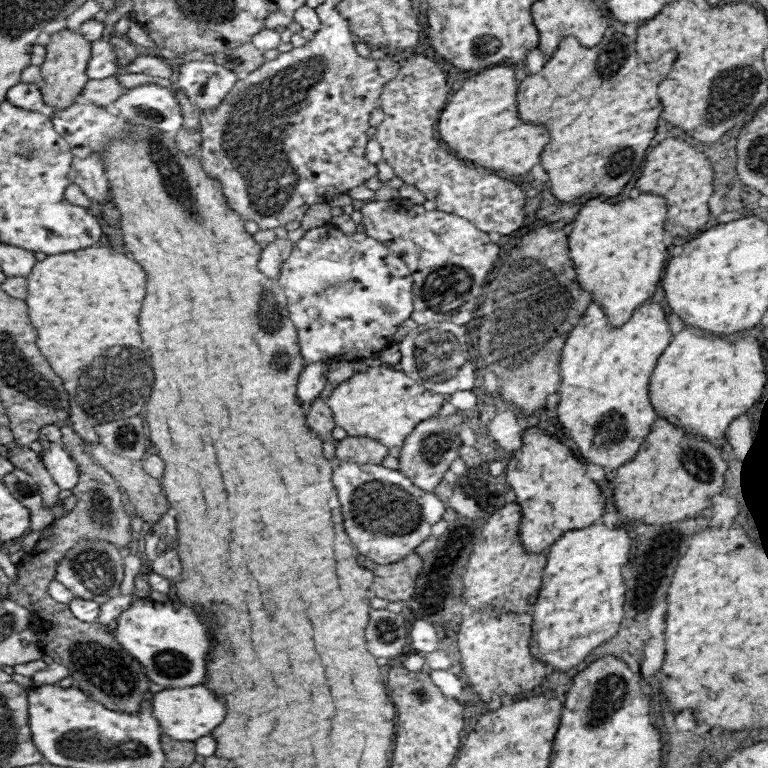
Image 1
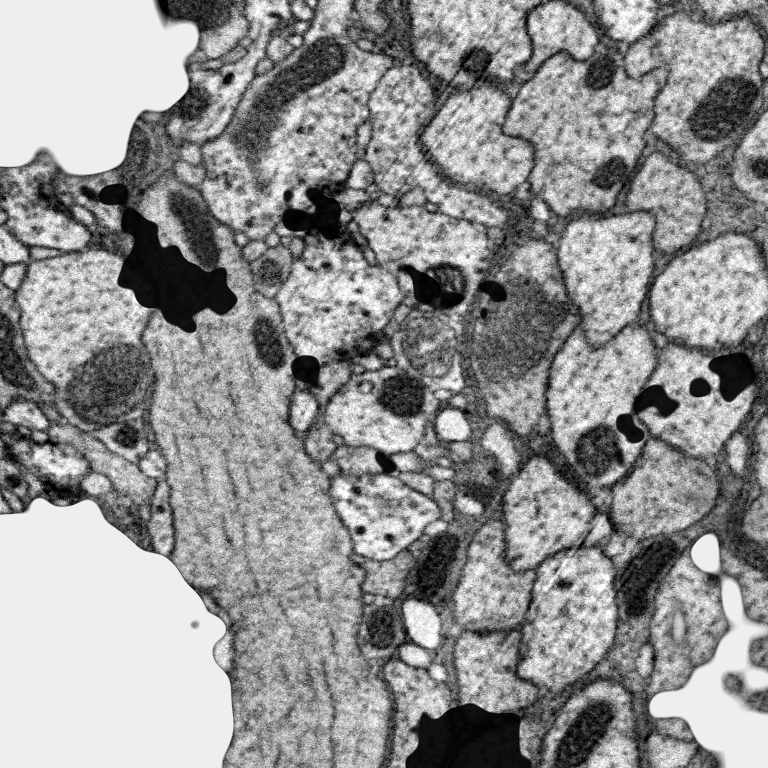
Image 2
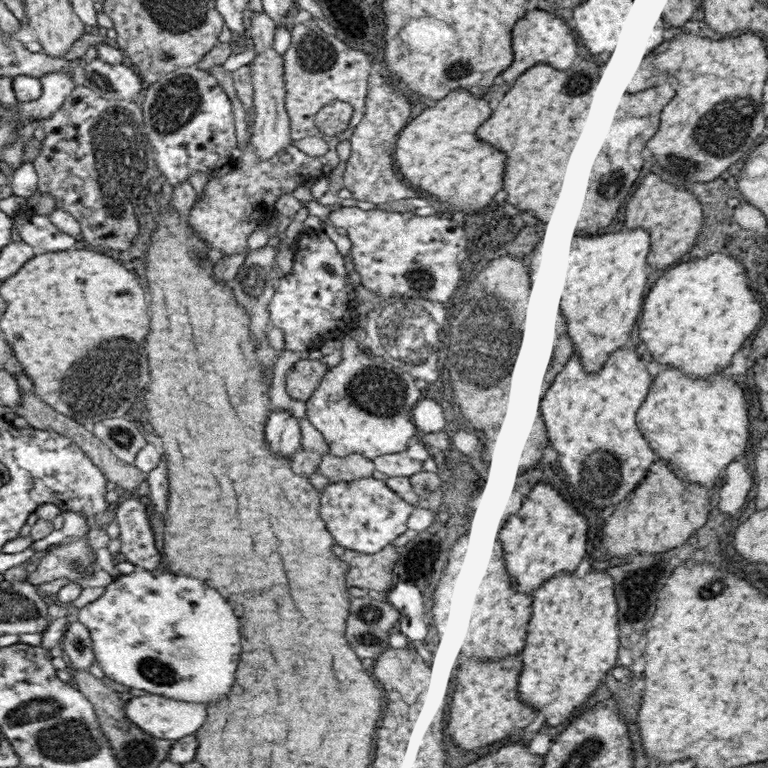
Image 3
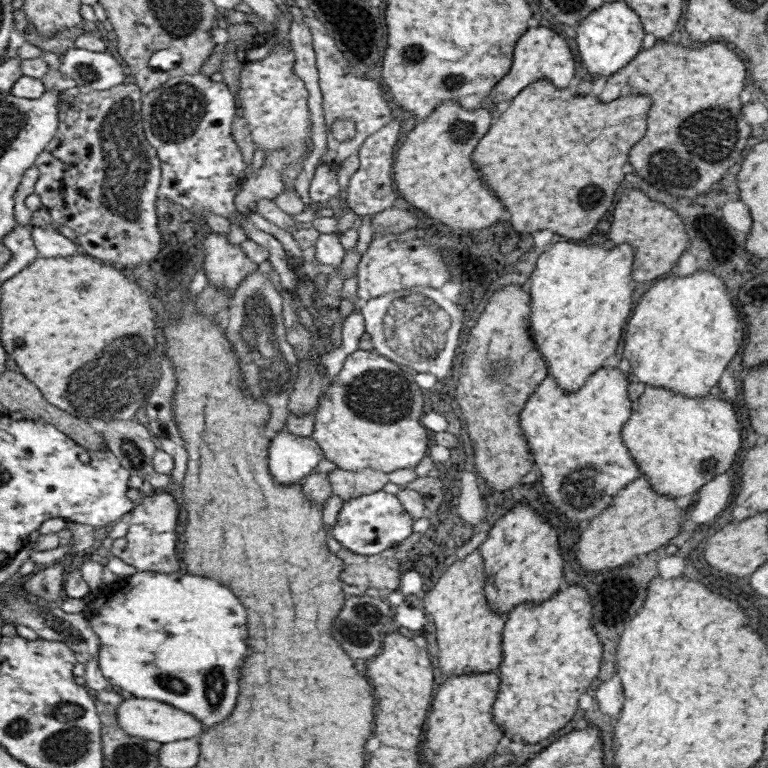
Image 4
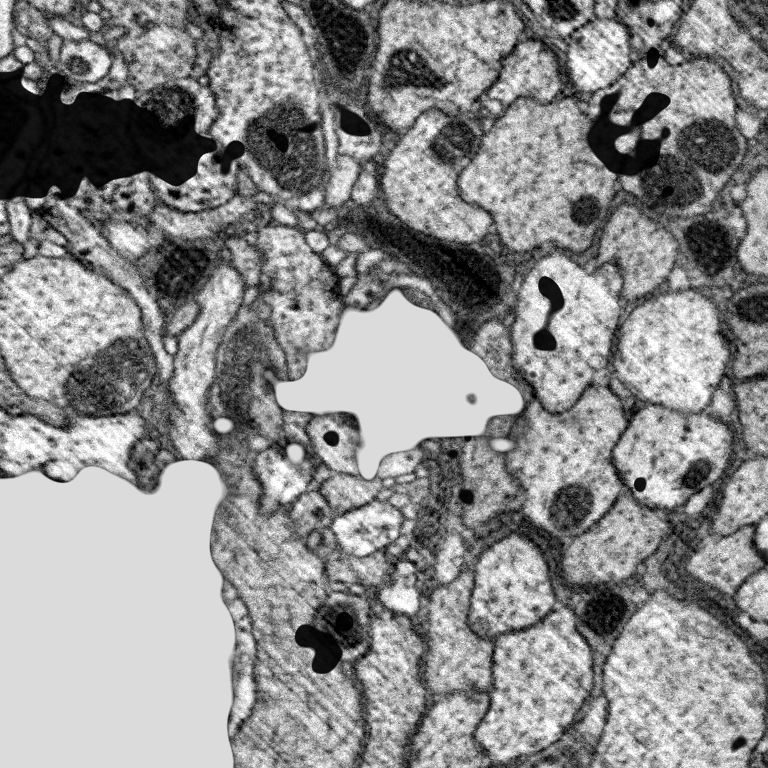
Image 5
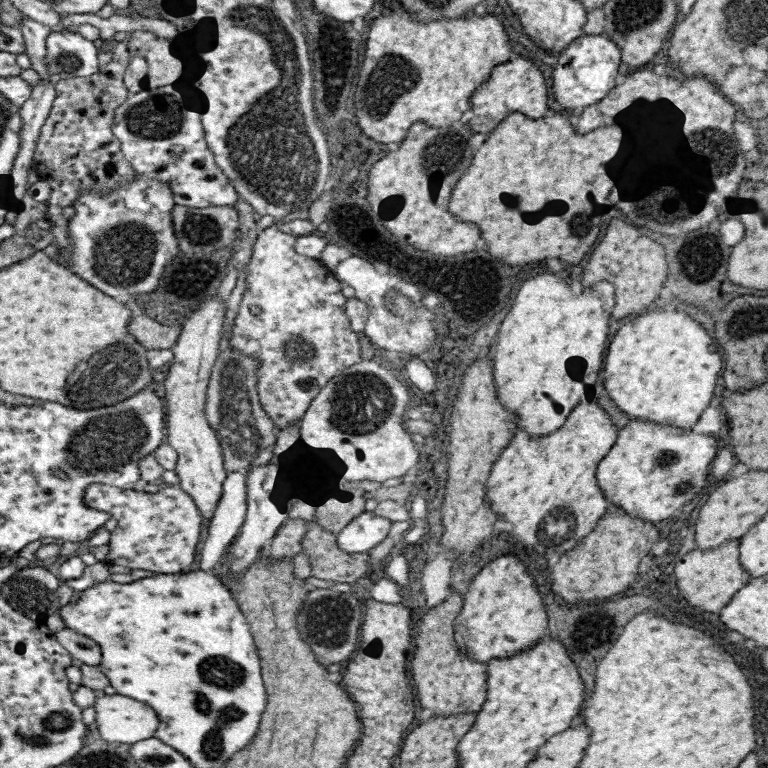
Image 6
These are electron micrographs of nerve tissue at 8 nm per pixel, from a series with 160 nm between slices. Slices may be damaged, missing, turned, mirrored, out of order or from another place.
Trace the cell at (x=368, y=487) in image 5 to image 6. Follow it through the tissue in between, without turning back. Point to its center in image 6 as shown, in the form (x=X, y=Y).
(x=336, y=508)

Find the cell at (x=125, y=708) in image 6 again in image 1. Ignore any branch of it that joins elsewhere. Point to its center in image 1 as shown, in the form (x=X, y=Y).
(x=185, y=715)

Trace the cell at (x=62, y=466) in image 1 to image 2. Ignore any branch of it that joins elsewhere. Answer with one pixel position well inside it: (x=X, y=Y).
(x=23, y=414)

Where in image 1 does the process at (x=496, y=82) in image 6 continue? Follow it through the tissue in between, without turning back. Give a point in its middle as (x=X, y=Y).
(x=567, y=12)

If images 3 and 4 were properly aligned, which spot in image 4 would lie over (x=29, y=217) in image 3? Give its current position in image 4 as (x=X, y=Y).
(x=36, y=219)

